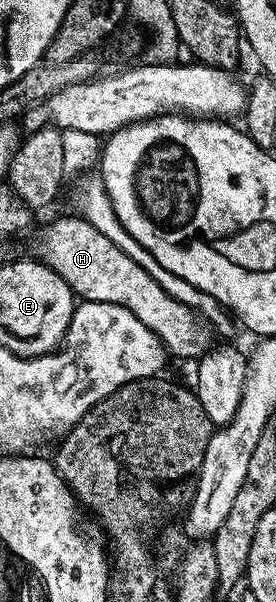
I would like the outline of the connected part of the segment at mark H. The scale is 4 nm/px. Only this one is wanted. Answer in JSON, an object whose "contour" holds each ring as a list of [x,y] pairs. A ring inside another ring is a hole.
{"contour":[[[81,215],[75,217],[59,217],[51,221],[43,229],[39,237],[38,260],[44,265],[57,271],[65,283],[75,292],[76,298],[85,301],[96,301],[97,303],[113,303],[133,311],[157,339],[161,339],[164,349],[172,358],[192,357],[198,359],[212,348],[211,329],[203,325],[203,321],[194,312],[192,306],[183,301],[178,301],[173,295],[169,295],[113,239],[105,239],[93,223],[89,223]]]}

